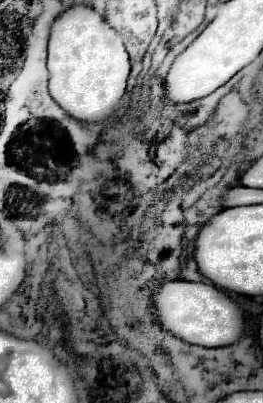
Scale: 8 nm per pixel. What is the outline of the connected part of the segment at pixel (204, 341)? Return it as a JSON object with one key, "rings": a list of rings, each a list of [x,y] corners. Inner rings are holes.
{"rings":[[[185,280],[163,282],[159,288],[155,288],[153,306],[157,310],[161,326],[189,344],[205,348],[221,348],[239,342],[245,334],[245,314],[241,304],[213,284],[185,282]]]}

